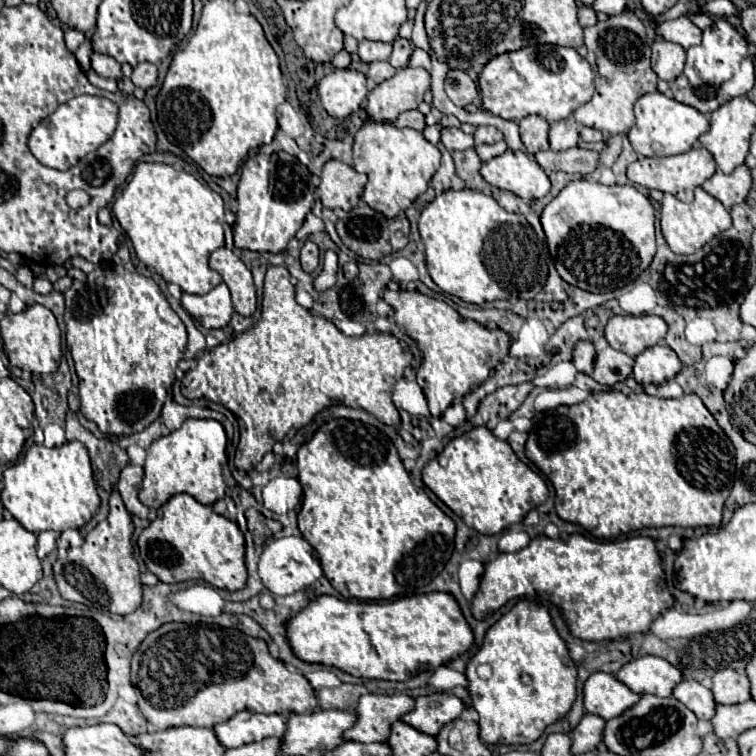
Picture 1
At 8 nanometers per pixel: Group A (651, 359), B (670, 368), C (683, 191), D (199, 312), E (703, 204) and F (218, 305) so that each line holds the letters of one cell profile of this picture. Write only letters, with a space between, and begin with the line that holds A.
A B
C
D F
E

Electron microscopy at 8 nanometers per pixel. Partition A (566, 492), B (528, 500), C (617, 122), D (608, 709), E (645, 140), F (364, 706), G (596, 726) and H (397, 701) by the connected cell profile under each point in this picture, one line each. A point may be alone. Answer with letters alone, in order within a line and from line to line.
A
B
C
D
E
F H
G

